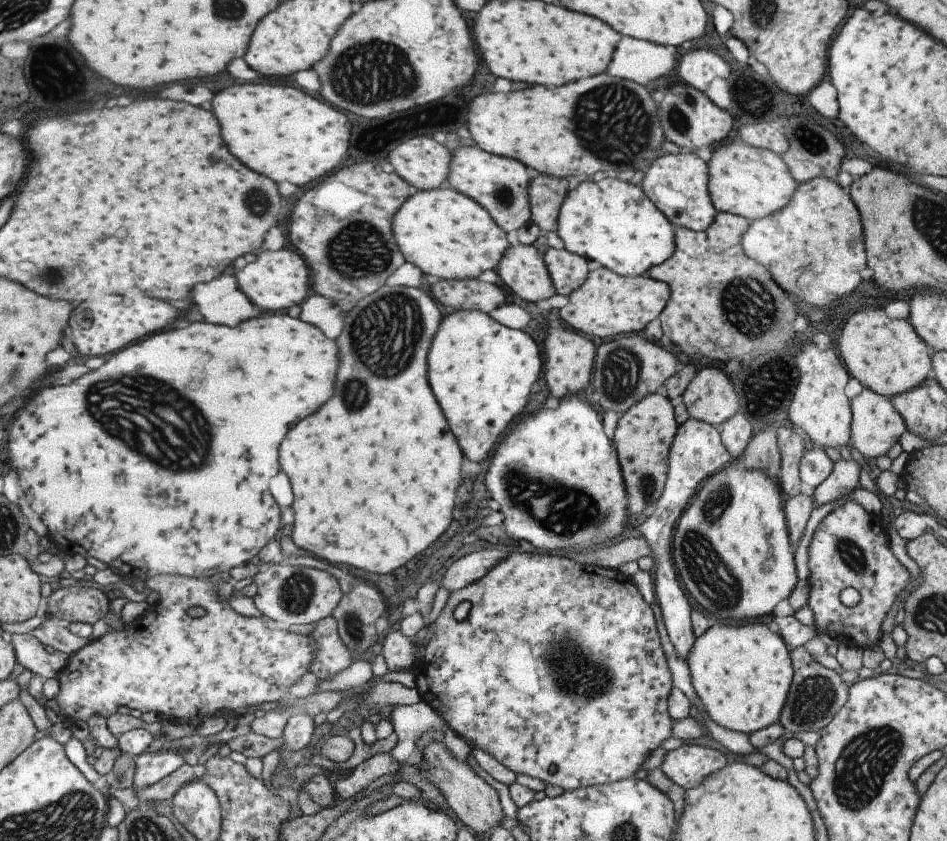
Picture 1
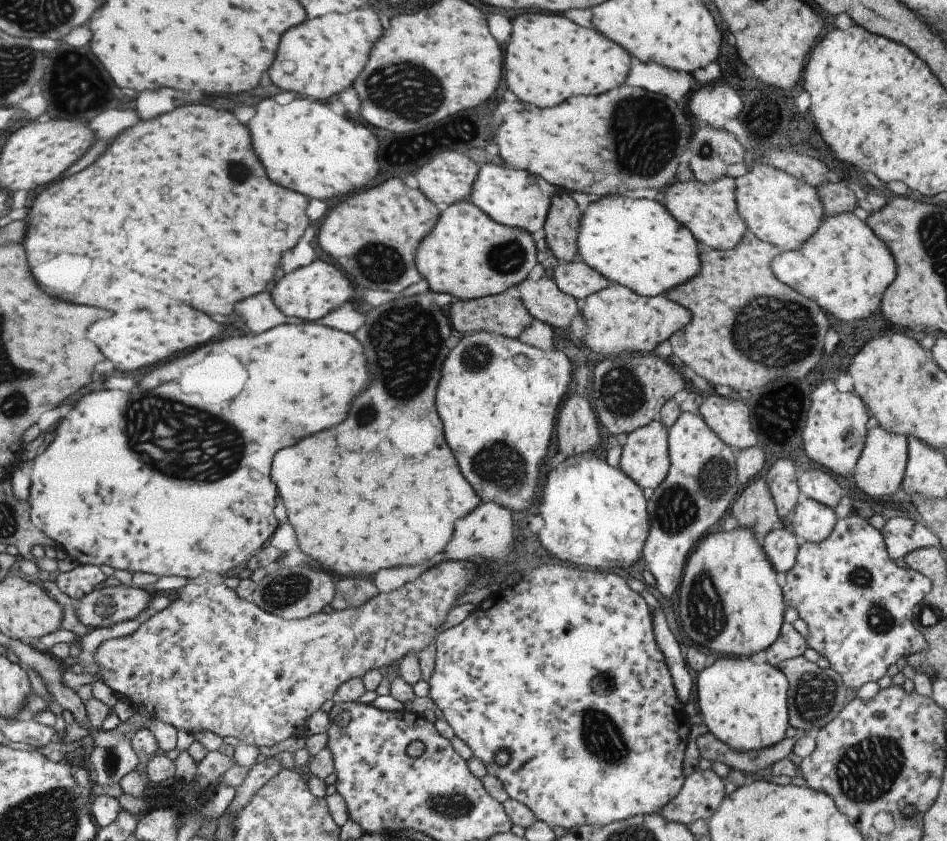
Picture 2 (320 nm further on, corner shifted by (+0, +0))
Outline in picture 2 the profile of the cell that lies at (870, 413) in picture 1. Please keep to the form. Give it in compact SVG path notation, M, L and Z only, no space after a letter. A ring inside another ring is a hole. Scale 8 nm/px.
M879 426L866 432L863 450L859 453L852 470L853 482L865 496L876 496L879 501L882 501L883 496L895 494L904 477L908 449L906 439L903 435L884 431Z

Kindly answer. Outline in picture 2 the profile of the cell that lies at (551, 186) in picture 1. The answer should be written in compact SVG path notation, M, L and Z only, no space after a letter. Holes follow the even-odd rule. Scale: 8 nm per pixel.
M561 191L559 196L551 196L543 223L543 232L548 248L558 262L573 261L577 252L577 231L582 217L577 203Z

